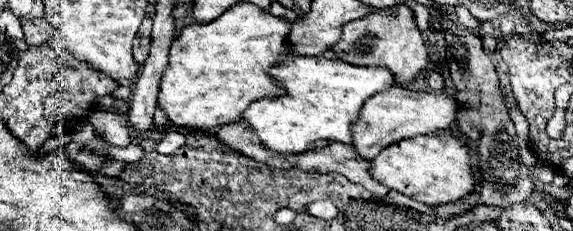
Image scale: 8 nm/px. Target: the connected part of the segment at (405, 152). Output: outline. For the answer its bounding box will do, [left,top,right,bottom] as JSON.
[370,135,474,207]

